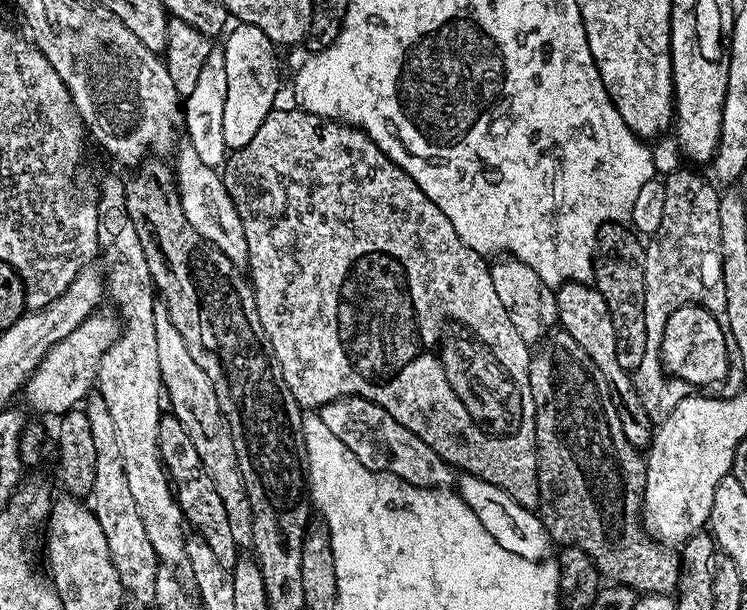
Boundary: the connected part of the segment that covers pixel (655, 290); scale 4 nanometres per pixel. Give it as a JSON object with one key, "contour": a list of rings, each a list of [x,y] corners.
{"contour":[[[695,169],[676,170],[664,180],[666,190],[665,210],[662,214],[661,225],[651,233],[644,253],[643,272],[643,309],[645,311],[646,354],[641,359],[641,365],[631,373],[632,384],[647,417],[654,426],[659,426],[668,418],[675,406],[688,396],[693,395],[694,388],[689,382],[671,376],[664,370],[660,357],[661,344],[666,322],[672,314],[681,307],[696,304],[708,310],[720,326],[728,327],[726,318],[726,288],[722,282],[722,236],[721,236],[721,193],[702,176],[696,174]]]}

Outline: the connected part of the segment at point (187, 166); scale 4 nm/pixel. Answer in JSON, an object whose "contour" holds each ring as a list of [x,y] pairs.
{"contour":[[[187,142],[181,143],[175,149],[176,166],[174,164],[174,181],[176,190],[180,193],[180,205],[186,214],[186,222],[206,238],[230,262],[237,266],[248,263],[248,247],[246,246],[246,232],[242,230],[242,218],[238,218],[238,210],[230,198],[230,194],[224,185],[224,177],[217,169],[206,166],[202,158],[194,151],[194,146]]]}

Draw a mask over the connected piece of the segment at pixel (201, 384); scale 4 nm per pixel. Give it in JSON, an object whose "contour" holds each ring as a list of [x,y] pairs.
{"contour":[[[163,306],[154,310],[154,334],[158,337],[158,366],[162,388],[167,403],[168,400],[172,403],[171,415],[176,416],[178,422],[182,422],[186,434],[190,434],[190,442],[194,442],[194,450],[198,450],[198,458],[202,458],[202,466],[206,474],[210,474],[210,482],[214,482],[214,490],[218,490],[222,506],[226,506],[226,518],[230,518],[230,534],[234,542],[241,549],[251,549],[251,530],[254,527],[252,507],[246,494],[242,470],[238,466],[232,431],[218,406],[218,394],[214,394],[210,378],[202,374],[202,366],[198,366],[198,362],[190,358],[190,350],[186,350],[186,342],[182,342],[182,334],[178,334],[178,326],[170,322],[170,314]]]}

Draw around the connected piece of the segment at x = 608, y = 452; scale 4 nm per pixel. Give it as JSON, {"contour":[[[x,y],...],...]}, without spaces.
{"contour":[[[552,330],[544,336],[542,343],[531,353],[528,361],[530,374],[530,394],[534,398],[536,411],[536,457],[538,458],[538,486],[540,487],[540,503],[542,505],[542,519],[548,527],[549,536],[557,545],[582,550],[598,566],[601,577],[616,586],[623,586],[635,590],[640,594],[672,594],[682,583],[680,561],[675,551],[669,550],[663,543],[649,538],[642,527],[642,509],[644,500],[645,457],[634,445],[626,442],[626,434],[622,434],[622,422],[618,422],[618,410],[610,398],[610,390],[606,386],[606,378],[598,366],[586,354],[574,338],[563,330]]]}

